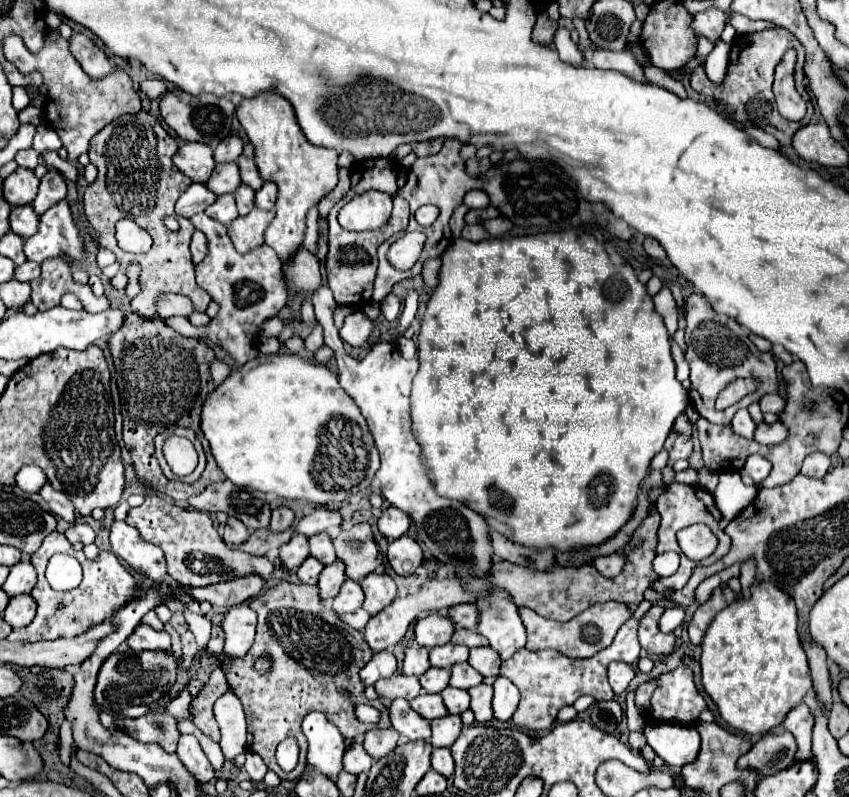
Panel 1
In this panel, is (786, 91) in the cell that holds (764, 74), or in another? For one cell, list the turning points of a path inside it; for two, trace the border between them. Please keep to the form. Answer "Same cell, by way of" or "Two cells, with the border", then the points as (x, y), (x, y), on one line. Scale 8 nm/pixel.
Two cells, with the border (791, 121), (784, 118), (777, 109), (773, 93), (773, 81), (775, 80), (776, 66), (784, 57), (784, 54), (791, 49), (794, 49), (796, 52)

